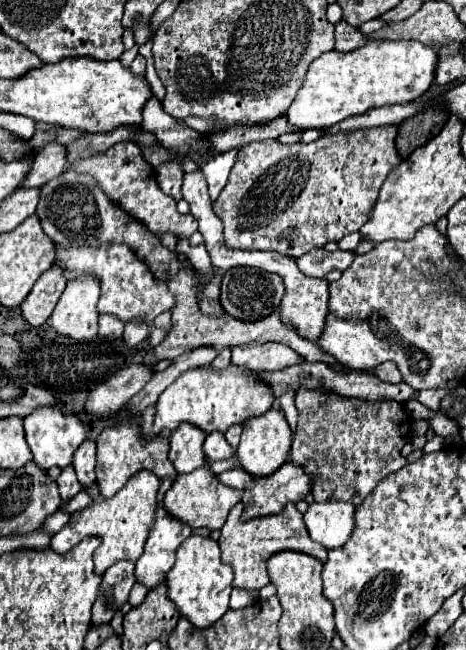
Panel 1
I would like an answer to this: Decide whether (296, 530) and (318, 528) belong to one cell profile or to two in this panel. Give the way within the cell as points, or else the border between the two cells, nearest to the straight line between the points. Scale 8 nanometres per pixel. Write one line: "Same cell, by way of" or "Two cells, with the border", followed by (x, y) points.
Two cells, with the border (303, 514), (303, 520), (305, 521), (306, 527), (308, 528), (309, 536), (316, 543), (319, 543), (321, 546), (324, 546), (328, 551)

